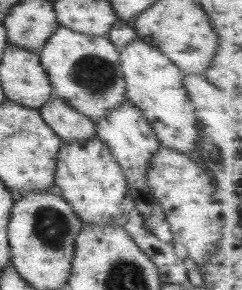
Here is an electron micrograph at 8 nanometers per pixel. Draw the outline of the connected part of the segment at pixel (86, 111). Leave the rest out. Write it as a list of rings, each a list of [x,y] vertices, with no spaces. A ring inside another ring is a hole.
[[[59,25],[46,41],[39,57],[52,84],[51,97],[64,99],[74,110],[94,123],[118,108],[126,98],[126,82],[119,51],[107,36],[88,36]]]

